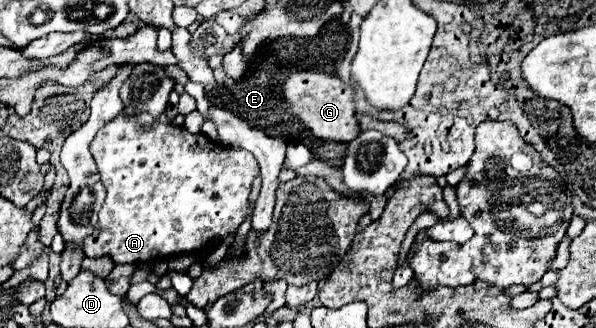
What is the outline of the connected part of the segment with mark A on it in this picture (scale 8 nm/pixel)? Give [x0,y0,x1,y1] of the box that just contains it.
[83,112,259,266]

